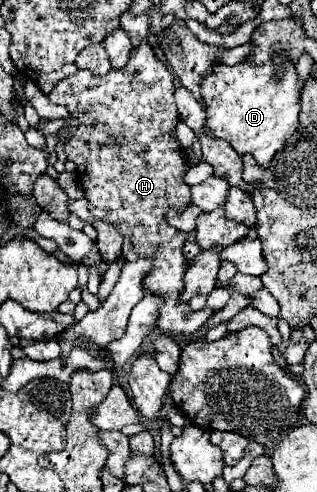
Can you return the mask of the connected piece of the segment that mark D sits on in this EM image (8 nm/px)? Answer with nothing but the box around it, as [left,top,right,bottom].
[200,63,300,167]

